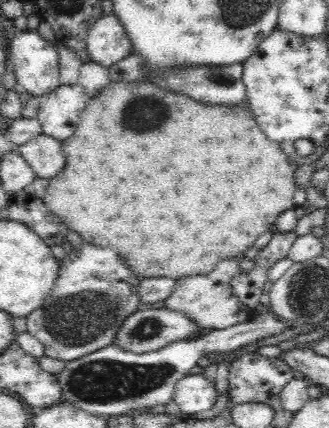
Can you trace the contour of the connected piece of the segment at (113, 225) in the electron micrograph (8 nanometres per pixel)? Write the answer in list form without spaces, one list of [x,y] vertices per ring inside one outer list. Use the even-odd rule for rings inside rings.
[[[110,81],[98,96],[90,98],[86,110],[81,112],[78,132],[74,132],[66,142],[62,141],[62,152],[66,156],[64,170],[50,180],[46,186],[43,204],[55,217],[60,218],[68,230],[74,230],[80,234],[80,238],[88,244],[116,246],[116,254],[126,262],[126,266],[136,272],[142,278],[168,278],[179,279],[189,277],[190,274],[207,275],[221,260],[238,257],[254,247],[256,239],[264,232],[270,231],[274,220],[284,212],[293,209],[294,196],[294,172],[296,165],[288,162],[286,155],[278,144],[266,142],[266,135],[258,130],[258,123],[252,117],[250,108],[222,106],[204,106],[189,96],[180,93],[172,93],[156,86],[152,82],[114,82]],[[134,134],[144,144],[146,150],[134,150]]]

